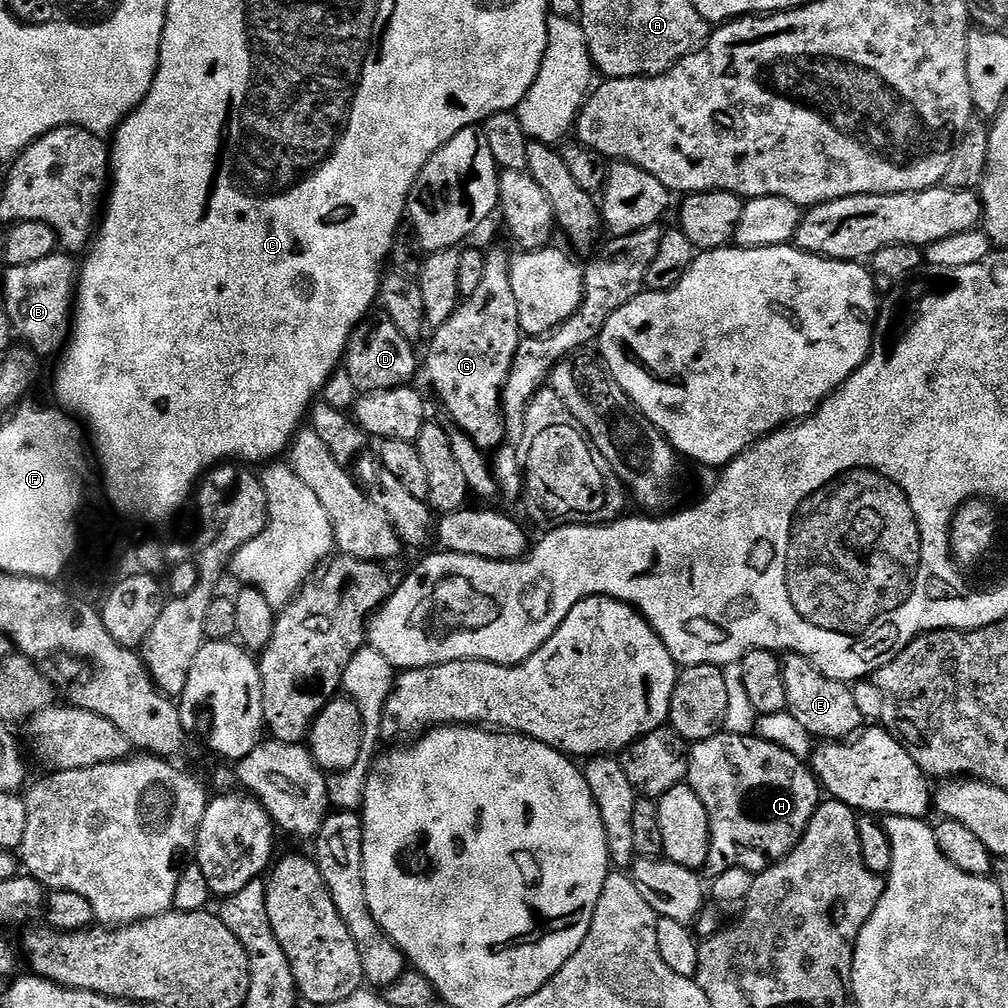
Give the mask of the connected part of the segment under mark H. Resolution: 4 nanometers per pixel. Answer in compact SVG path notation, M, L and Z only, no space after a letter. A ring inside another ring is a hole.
M723 731L714 738L706 738L706 742L691 745L686 783L696 791L698 798L702 798L702 806L706 806L710 826L706 865L709 877L731 868L745 868L755 874L777 864L783 856L790 854L790 850L794 850L794 846L798 846L822 799L820 781L812 775L811 767L805 761L790 754L790 750L774 742L766 742L755 734L736 735Z

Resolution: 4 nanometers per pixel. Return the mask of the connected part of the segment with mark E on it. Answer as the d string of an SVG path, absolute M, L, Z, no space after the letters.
M796 652L782 660L782 682L786 682L786 710L798 718L801 726L820 742L844 742L855 737L865 727L862 710L854 702L851 687L845 681L826 678L812 667L812 661Z

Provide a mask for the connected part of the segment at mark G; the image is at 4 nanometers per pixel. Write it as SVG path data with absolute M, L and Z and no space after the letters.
M500 248L487 249L484 261L486 270L482 270L482 282L474 294L463 297L462 303L456 308L455 314L443 326L431 333L432 345L428 348L428 357L423 357L422 372L428 375L436 396L442 407L448 411L455 427L464 432L485 450L495 450L503 443L504 420L500 393L504 391L504 383L508 377L510 366L514 360L514 350L518 350L522 333L518 322L518 302L514 298L514 286L510 286L509 253Z

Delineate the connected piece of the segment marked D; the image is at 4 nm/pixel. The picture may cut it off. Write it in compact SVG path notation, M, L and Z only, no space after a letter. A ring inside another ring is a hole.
M369 314L350 334L342 367L349 372L357 393L403 388L413 383L416 372L418 376L418 356L416 360L416 352L412 348L415 348L413 341L407 340L388 316Z

